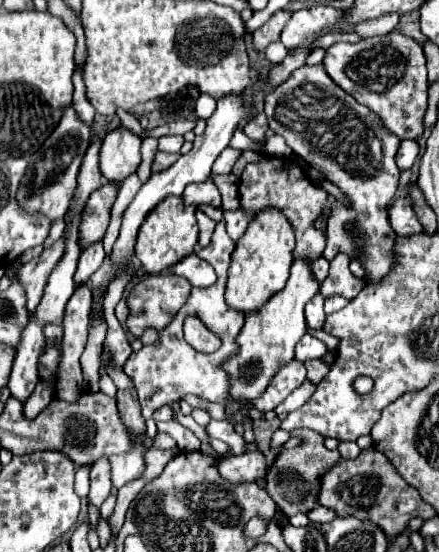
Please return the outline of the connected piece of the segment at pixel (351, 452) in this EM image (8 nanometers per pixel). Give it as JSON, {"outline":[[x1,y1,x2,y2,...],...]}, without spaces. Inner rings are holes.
{"outline":[[339,442,339,454,343,456,343,458,357,458,359,456,359,446,357,446,357,442]]}

